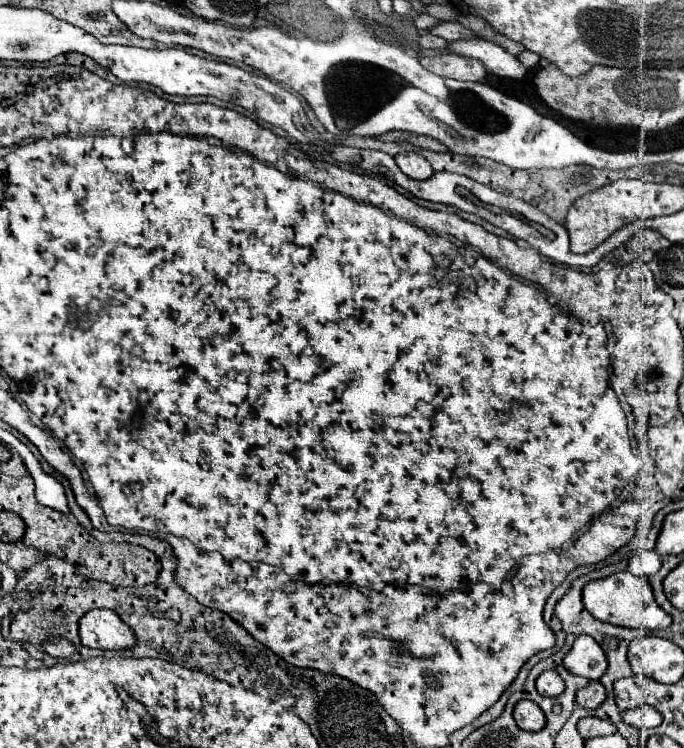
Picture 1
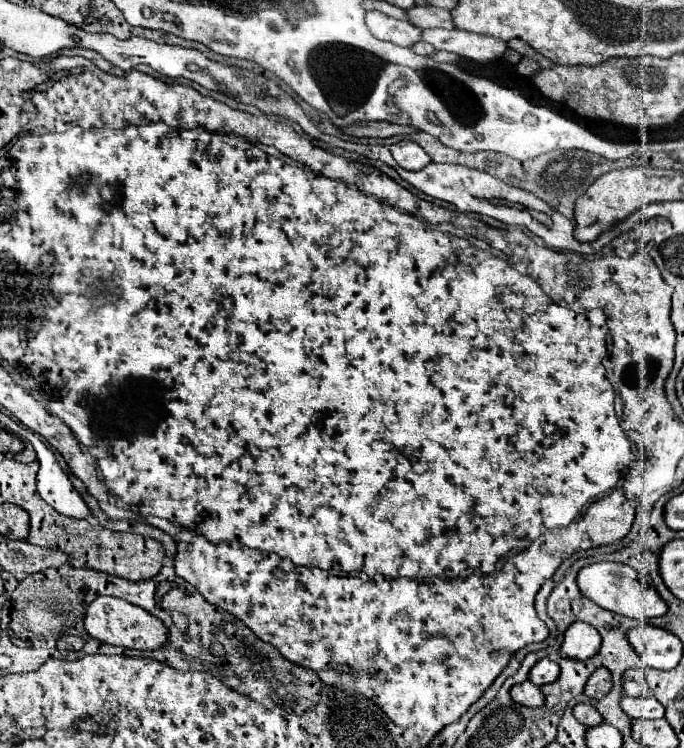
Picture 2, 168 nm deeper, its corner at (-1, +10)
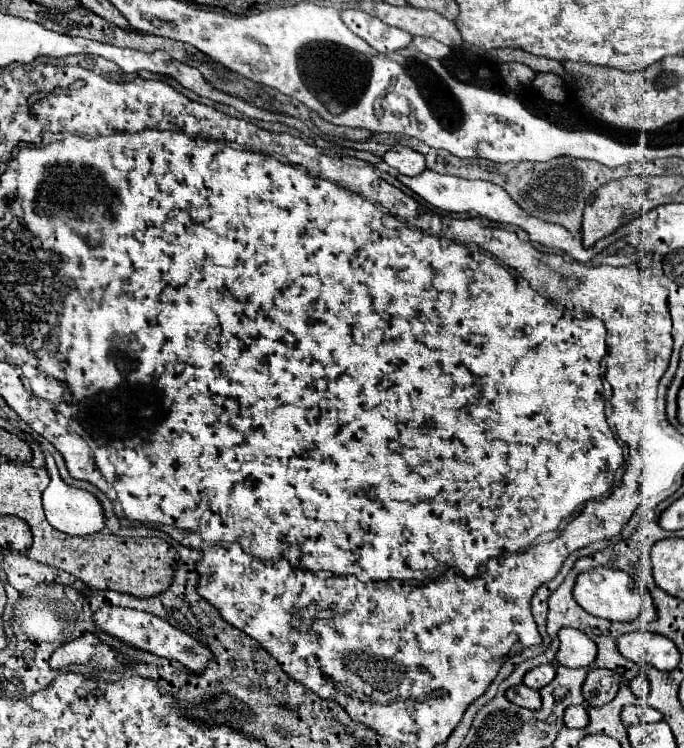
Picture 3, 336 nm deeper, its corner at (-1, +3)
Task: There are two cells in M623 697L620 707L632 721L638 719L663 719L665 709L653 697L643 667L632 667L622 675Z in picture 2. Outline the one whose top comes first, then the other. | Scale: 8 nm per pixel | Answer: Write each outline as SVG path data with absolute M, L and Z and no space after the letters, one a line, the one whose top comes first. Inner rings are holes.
M632 667L622 675L623 696L642 697L651 694L643 667Z
M652 694L638 698L623 696L620 700L620 707L631 721L665 718L665 709L662 703Z

